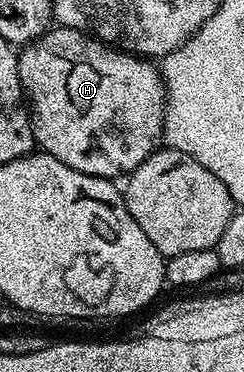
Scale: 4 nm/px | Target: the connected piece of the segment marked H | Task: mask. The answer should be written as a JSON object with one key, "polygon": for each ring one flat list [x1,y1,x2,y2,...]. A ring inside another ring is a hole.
{"polygon":[[57,25,34,39,32,43,26,43,20,48,17,56,17,68,21,78,21,87,25,90,27,106,33,120,33,138,36,146,44,154,63,161,63,165,71,165,71,169,79,169,79,173,98,175,101,179,116,180,117,175,128,176,129,172,134,171,139,165,143,165,143,161,151,152,158,150,165,129,165,80,156,62,140,55,130,55,129,52,103,43,86,32,76,31,74,27]]}

